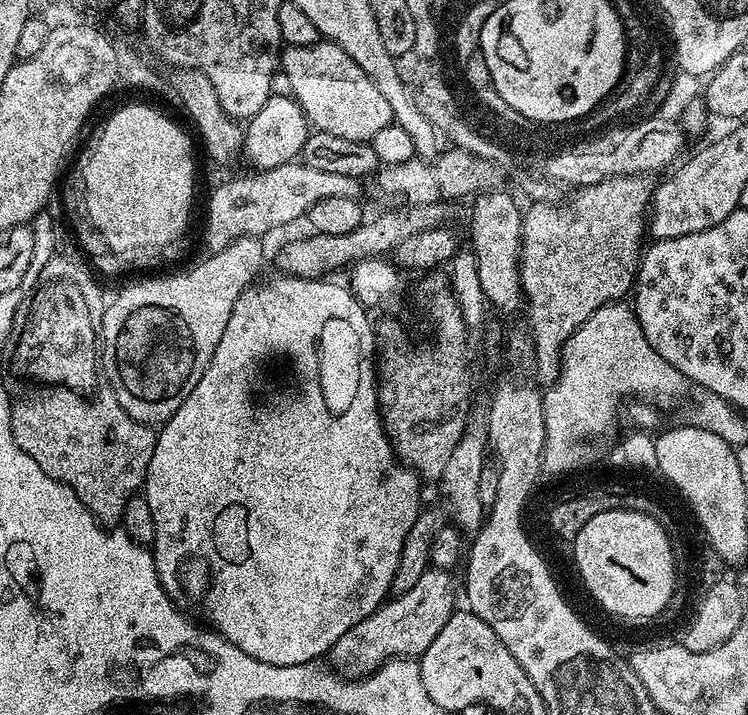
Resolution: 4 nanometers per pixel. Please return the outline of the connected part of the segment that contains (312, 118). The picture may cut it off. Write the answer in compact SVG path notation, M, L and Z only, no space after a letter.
M336 44L285 47L278 57L278 68L286 74L290 96L300 104L315 131L371 142L382 126L393 123L390 102L366 78L366 70Z

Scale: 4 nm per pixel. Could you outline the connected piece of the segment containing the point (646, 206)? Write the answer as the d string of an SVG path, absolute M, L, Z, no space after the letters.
M644 174L612 176L597 184L581 187L575 193L576 212L572 208L558 208L555 203L533 203L529 212L527 209L523 213L524 225L520 235L520 291L527 308L529 304L528 316L532 319L530 337L537 372L535 375L541 381L544 379L545 382L552 382L556 379L560 372L565 342L590 318L594 310L598 310L603 304L623 301L633 291L652 202L654 184L648 180L651 179Z

